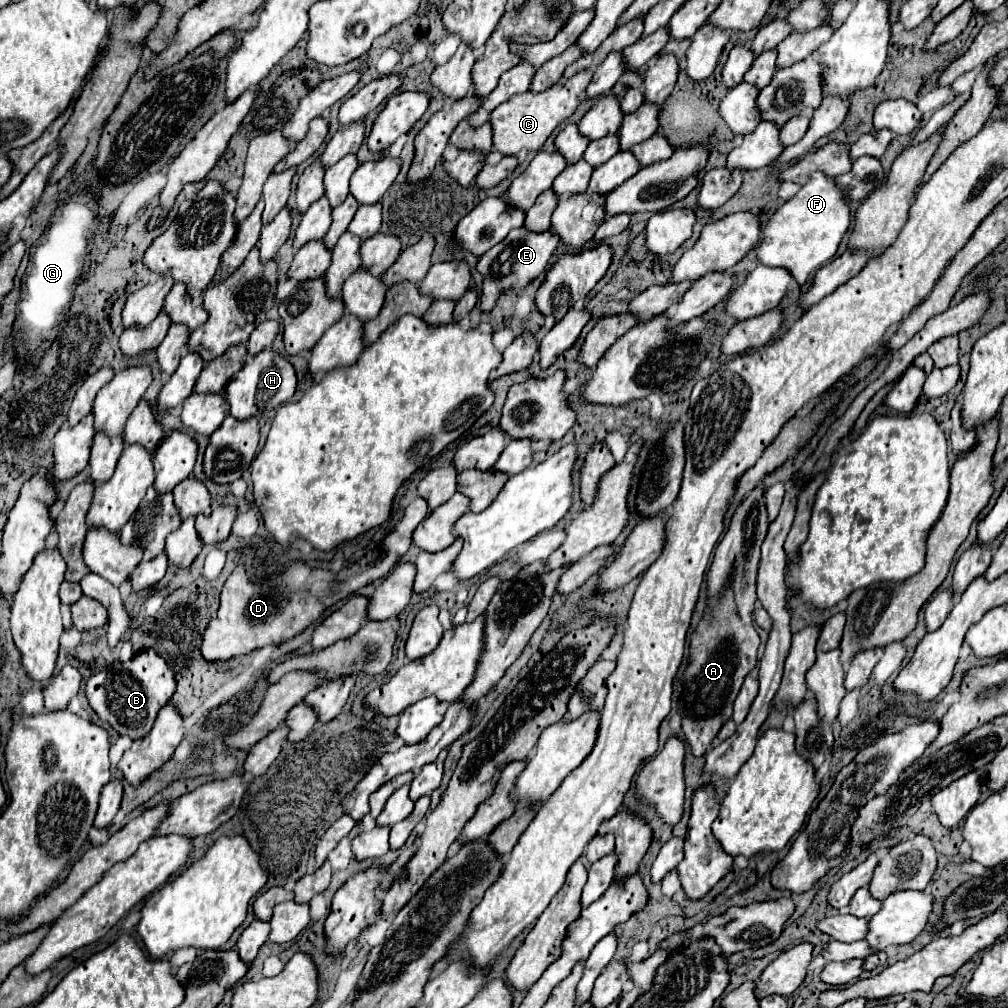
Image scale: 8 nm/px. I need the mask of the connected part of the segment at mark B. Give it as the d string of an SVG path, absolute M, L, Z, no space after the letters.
M147 650L137 654L129 662L115 662L111 668L91 676L85 692L89 704L103 722L107 722L119 734L127 734L133 740L141 740L151 730L157 712L175 694L175 678L167 662L161 656L157 656L155 650Z

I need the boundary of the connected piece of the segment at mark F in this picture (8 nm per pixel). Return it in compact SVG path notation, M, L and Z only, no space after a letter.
M813 172L811 180L763 226L761 242L757 248L759 262L765 266L787 268L799 284L805 284L817 268L827 264L827 260L837 254L837 248L851 226L849 204L849 190L835 184L835 178L823 172Z

